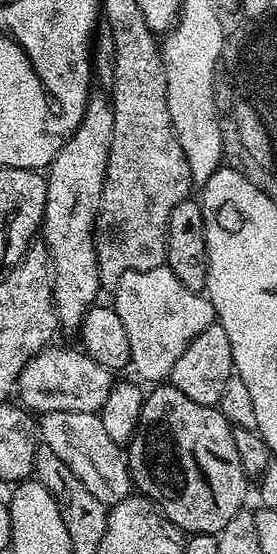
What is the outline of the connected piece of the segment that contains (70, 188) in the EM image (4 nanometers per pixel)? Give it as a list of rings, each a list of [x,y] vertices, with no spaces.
[[[91,94],[80,125],[67,137],[60,153],[56,153],[56,157],[44,171],[46,208],[42,214],[40,239],[50,257],[54,305],[58,308],[58,321],[63,328],[81,328],[86,310],[99,302],[94,222],[98,220],[104,193],[113,124],[113,102],[105,94]]]

